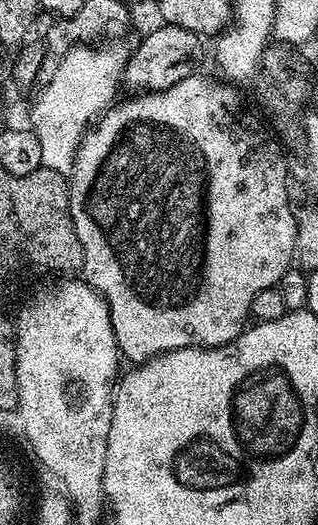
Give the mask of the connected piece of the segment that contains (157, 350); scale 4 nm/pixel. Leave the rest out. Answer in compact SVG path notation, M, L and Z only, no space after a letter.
M198 73L190 74L169 88L127 96L131 98L124 102L116 101L104 110L83 135L69 175L73 228L77 232L77 240L81 240L83 253L81 274L87 285L107 301L113 336L119 345L120 355L126 361L128 358L131 364L158 358L168 350L190 346L224 346L226 342L231 342L248 325L253 296L257 296L257 292L265 292L265 288L278 287L281 276L285 276L285 272L293 266L298 228L291 195L283 188L283 158L279 158L279 150L275 150L275 146L263 138L263 130L257 129L256 119L248 103L243 103L238 85L223 80L210 82L207 78L199 77Z

